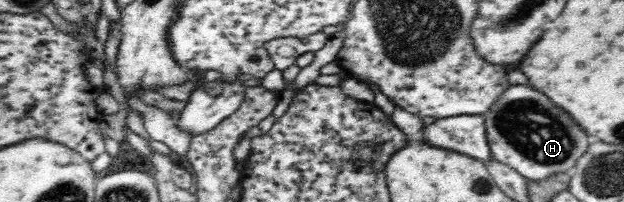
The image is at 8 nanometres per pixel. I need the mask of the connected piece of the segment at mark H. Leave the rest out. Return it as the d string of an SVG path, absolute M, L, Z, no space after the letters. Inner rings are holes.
M510 84L500 99L483 115L488 124L486 135L490 138L488 143L494 160L510 166L527 180L538 182L553 175L571 173L578 159L588 150L588 132L584 132L584 128L564 108L560 108L554 100L544 96L544 92L536 90L534 86Z

